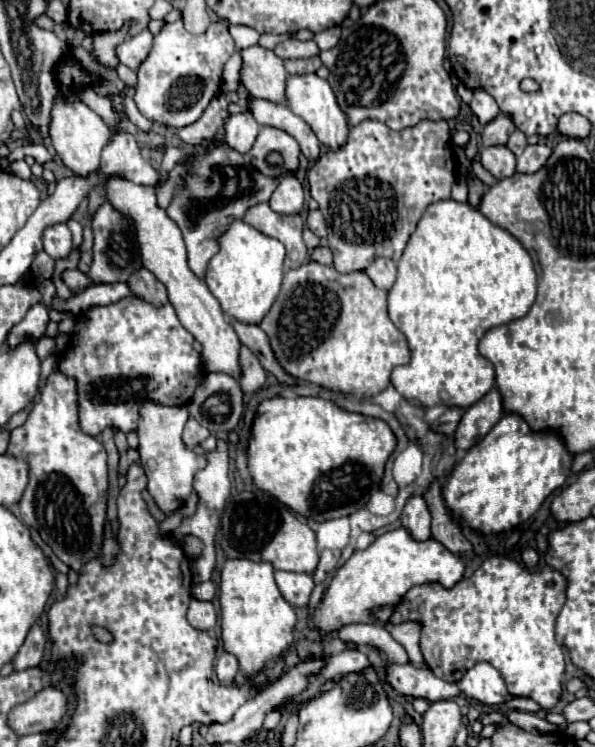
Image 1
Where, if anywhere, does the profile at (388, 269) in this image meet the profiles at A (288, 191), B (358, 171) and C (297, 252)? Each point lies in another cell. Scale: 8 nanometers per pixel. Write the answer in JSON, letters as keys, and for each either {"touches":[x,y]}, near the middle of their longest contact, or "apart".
{"A":"apart","B":{"touches":[383,257]},"C":"apart"}

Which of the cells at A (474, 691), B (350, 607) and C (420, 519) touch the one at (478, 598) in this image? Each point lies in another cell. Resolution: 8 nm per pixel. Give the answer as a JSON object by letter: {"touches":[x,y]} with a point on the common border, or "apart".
{"A":{"touches":[497,671]},"B":{"touches":[427,584]},"C":"apart"}

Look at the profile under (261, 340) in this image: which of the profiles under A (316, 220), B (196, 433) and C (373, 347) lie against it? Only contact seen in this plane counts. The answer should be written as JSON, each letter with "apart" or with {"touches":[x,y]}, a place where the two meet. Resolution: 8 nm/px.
{"A":"apart","B":"apart","C":{"touches":[275,356]}}

